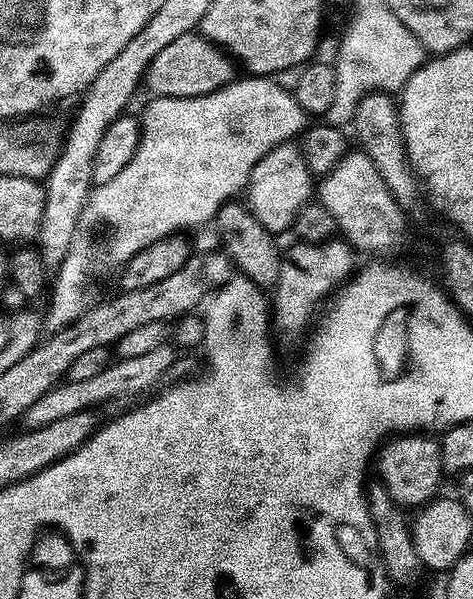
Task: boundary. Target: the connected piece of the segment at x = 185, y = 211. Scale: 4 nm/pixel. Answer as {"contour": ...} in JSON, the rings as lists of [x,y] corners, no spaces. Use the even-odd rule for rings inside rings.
{"contour":[[[267,75],[241,77],[205,95],[148,100],[147,110],[141,113],[139,146],[133,159],[129,159],[117,179],[92,188],[87,206],[83,208],[83,217],[79,220],[82,231],[76,233],[69,255],[65,255],[54,274],[49,289],[51,303],[43,313],[43,323],[48,332],[59,332],[91,308],[91,280],[94,277],[123,267],[139,251],[149,247],[149,243],[157,243],[157,239],[174,237],[187,231],[183,229],[195,229],[206,221],[207,224],[214,222],[220,207],[246,190],[249,175],[262,157],[273,151],[273,147],[288,144],[304,132],[309,117],[290,88],[282,89],[275,82],[278,80]],[[102,225],[107,228],[107,241],[99,242],[91,233],[97,232]]]}

